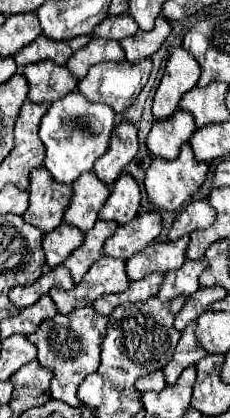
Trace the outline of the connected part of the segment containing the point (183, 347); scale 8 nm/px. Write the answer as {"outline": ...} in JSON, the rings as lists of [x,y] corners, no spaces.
{"outline":[[[190,322],[190,324],[182,330],[182,338],[178,340],[176,354],[174,354],[172,360],[164,366],[164,374],[166,374],[166,382],[168,382],[168,384],[174,384],[184,368],[196,364],[198,360],[202,360],[202,358],[206,356],[206,352],[198,346],[198,340],[196,340],[196,336],[194,336],[194,328],[196,328],[196,322]]]}

